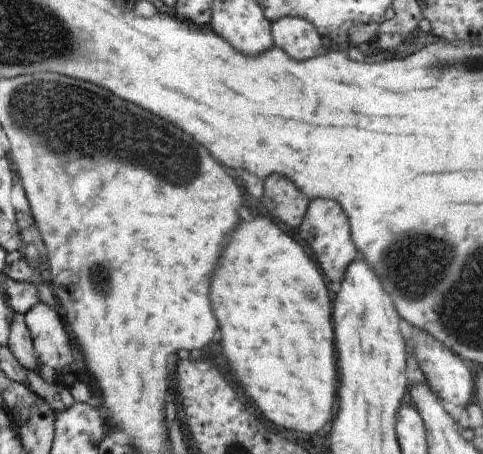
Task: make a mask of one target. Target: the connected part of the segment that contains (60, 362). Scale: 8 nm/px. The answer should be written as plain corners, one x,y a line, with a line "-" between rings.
40,301
24,316
37,358
37,372
48,384
56,384
56,386
70,389
80,379
80,374
84,372
84,366
76,362
76,356
74,356
74,350
70,344
70,336
64,328
59,314
52,306

